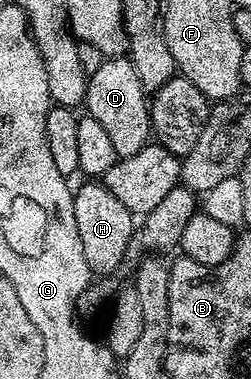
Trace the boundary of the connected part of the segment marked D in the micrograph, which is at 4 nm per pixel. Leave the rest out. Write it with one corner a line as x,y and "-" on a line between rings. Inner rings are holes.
112,56
103,59
102,64
86,81
85,115
96,118
100,126
110,136
118,157
136,154
146,144
151,143
150,106
146,87
136,74
136,66
126,56

